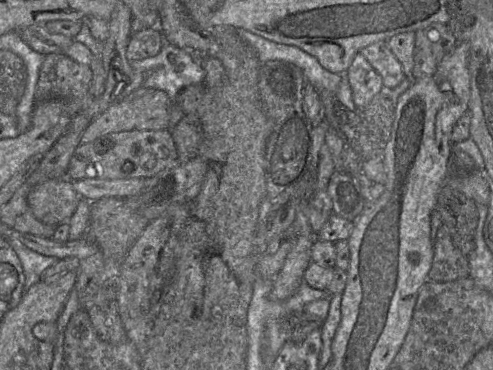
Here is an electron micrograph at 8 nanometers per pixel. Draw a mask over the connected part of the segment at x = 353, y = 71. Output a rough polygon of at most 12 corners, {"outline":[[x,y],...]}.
{"outline":[[361,52],[346,76],[361,113],[384,88]]}

